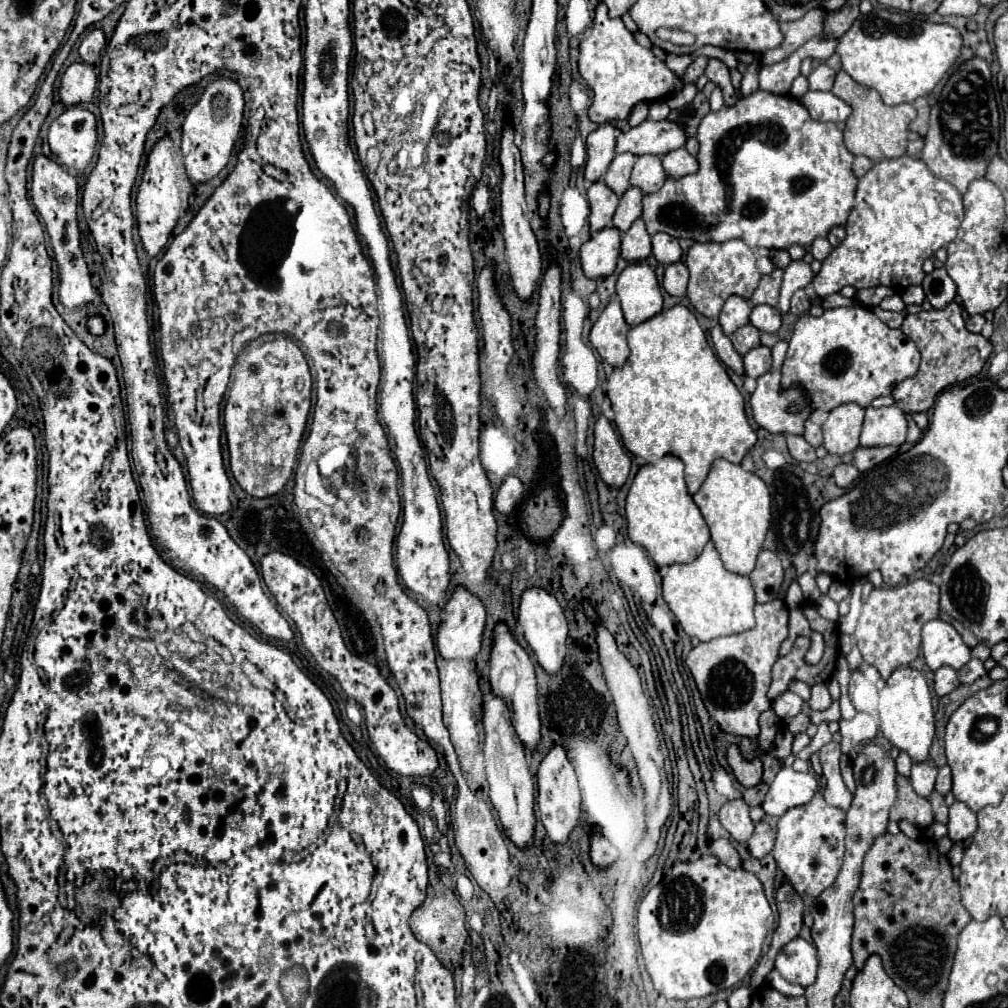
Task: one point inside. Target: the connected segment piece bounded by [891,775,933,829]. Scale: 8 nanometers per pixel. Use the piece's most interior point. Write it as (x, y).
(909, 806)

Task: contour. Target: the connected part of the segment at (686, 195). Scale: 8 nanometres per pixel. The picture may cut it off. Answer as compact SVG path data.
M755 91L747 97L739 97L735 105L725 105L721 111L717 113L709 113L699 129L697 129L697 141L699 141L699 171L695 175L687 175L687 177L667 177L665 185L643 197L643 221L647 225L647 231L651 235L663 231L675 239L693 239L695 243L707 243L707 241L729 241L729 239L741 239L745 241L751 249L789 249L791 245L811 245L817 237L827 237L829 229L835 225L845 225L847 217L855 205L855 191L857 191L857 177L851 169L855 155L849 153L845 149L843 143L843 133L837 129L835 123L823 123L823 121L815 121L811 119L809 111L801 105L799 99L789 97L789 95L773 95L773 93L765 93L765 91Z

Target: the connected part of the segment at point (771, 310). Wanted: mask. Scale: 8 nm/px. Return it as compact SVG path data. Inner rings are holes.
M755 305L751 311L751 323L765 333L775 333L781 327L781 311L771 305Z

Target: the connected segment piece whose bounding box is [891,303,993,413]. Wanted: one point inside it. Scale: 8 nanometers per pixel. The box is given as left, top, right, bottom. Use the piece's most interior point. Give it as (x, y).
(950, 354)

